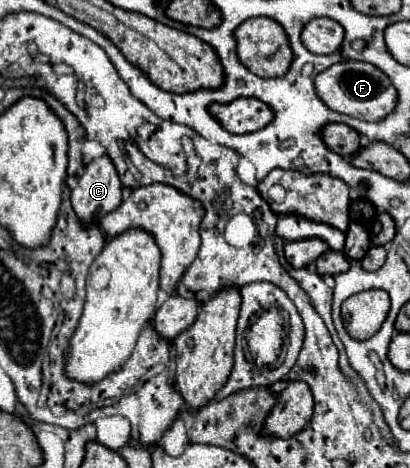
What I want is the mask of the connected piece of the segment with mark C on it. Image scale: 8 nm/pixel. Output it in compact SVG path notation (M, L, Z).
M110 157L88 163L78 179L78 187L70 193L72 209L82 225L100 223L100 219L122 203L122 183Z

